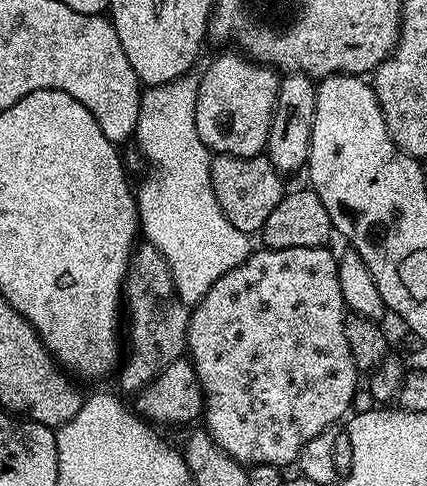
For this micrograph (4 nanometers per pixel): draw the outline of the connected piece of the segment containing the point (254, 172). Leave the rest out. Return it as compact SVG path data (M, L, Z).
M265 154L251 158L214 155L211 162L211 186L215 190L215 198L219 198L219 206L223 214L227 214L235 230L243 230L250 234L260 233L263 222L267 222L271 210L275 210L275 206L279 206L279 202L285 197L287 185L281 180L284 180L282 173L278 172L277 167L269 161L268 155Z

